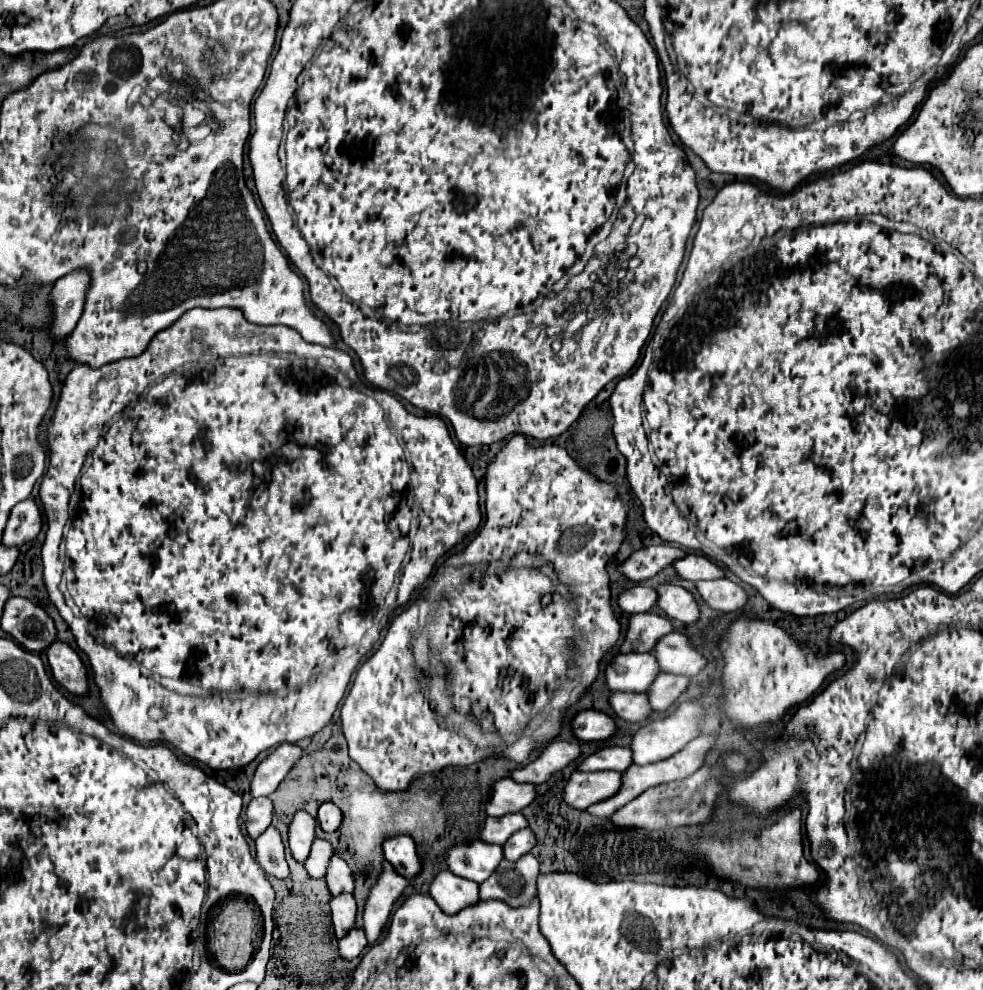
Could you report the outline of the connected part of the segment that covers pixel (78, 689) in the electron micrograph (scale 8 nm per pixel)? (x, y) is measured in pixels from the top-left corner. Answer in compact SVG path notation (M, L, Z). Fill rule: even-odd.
M54 642L48 650L48 662L52 676L74 696L88 694L88 670L82 658L64 642Z

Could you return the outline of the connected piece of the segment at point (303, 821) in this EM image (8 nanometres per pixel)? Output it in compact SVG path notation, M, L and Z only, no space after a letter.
M300 810L294 814L294 820L290 824L290 834L288 834L288 844L292 850L292 856L302 864L304 858L308 858L312 842L316 838L316 820Z

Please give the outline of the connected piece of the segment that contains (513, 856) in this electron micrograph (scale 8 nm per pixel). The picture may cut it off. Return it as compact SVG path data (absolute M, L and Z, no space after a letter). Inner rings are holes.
M518 830L506 844L504 844L504 856L510 862L518 862L520 856L528 854L536 846L536 834L532 830Z

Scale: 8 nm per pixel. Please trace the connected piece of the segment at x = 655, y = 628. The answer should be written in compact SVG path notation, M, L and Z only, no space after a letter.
M656 612L634 614L630 618L630 628L622 644L622 652L652 652L656 642L670 632L674 632L670 618Z

